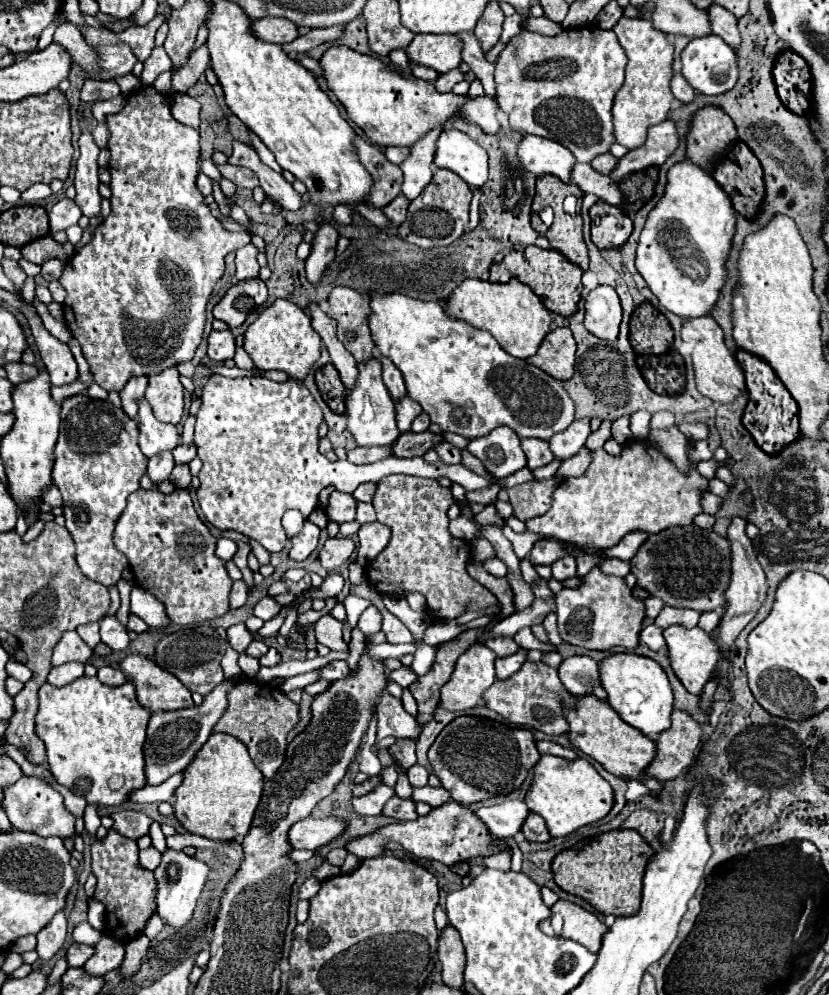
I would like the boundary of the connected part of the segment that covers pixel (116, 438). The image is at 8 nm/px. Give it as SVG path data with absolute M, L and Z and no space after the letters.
M76 394L64 398L62 406L62 424L60 436L56 442L56 462L52 470L52 482L58 486L64 498L64 518L66 528L76 544L76 562L84 576L104 586L112 586L120 580L122 572L130 568L128 558L114 548L112 536L120 514L128 504L128 496L140 488L140 478L146 472L148 458L140 452L138 446L138 422L132 420L122 408L114 406L110 400L90 398L86 394Z

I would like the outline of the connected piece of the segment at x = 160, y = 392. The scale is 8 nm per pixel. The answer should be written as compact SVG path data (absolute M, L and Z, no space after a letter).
M176 366L166 368L164 372L148 378L146 400L160 422L170 422L170 424L180 422L184 412L182 394L184 388L180 384L180 372L176 370Z

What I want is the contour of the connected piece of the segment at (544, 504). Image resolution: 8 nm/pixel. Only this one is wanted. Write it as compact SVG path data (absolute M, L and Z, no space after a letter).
M530 480L526 484L514 486L508 490L510 504L514 506L514 516L520 520L528 520L534 516L542 516L552 502L552 492L556 490L558 480Z

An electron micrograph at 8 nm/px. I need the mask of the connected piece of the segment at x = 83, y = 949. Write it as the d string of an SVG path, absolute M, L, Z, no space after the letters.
M74 942L74 944L70 944L66 948L64 958L66 958L66 962L68 962L70 968L80 968L88 960L88 956L92 956L92 952L94 952L92 946L84 946L84 944L76 944Z

